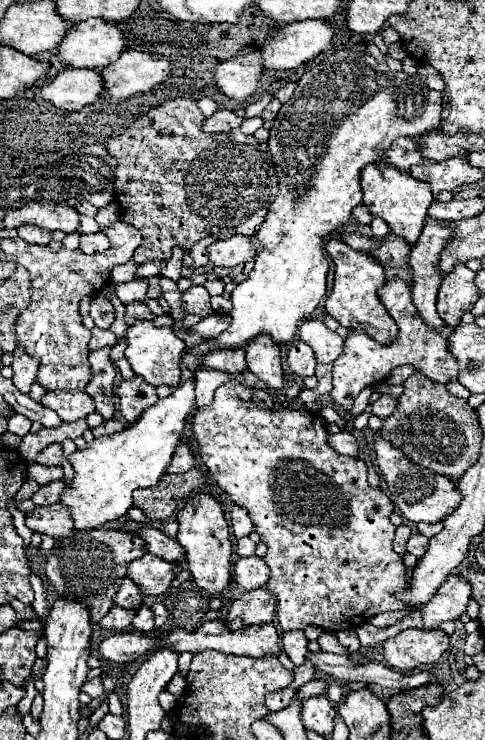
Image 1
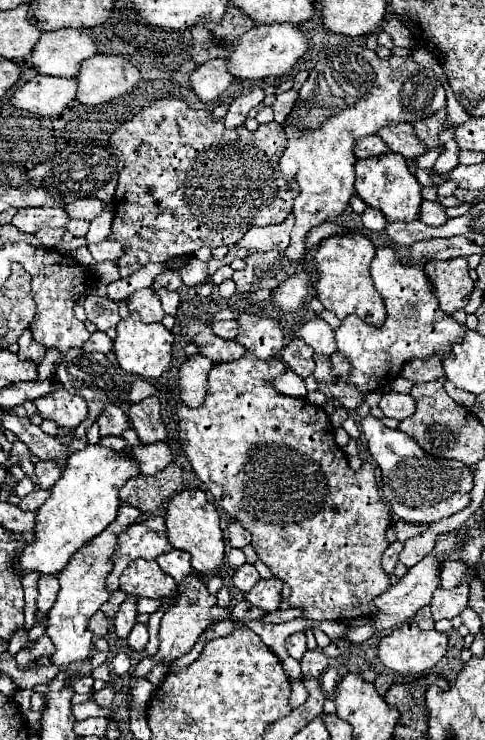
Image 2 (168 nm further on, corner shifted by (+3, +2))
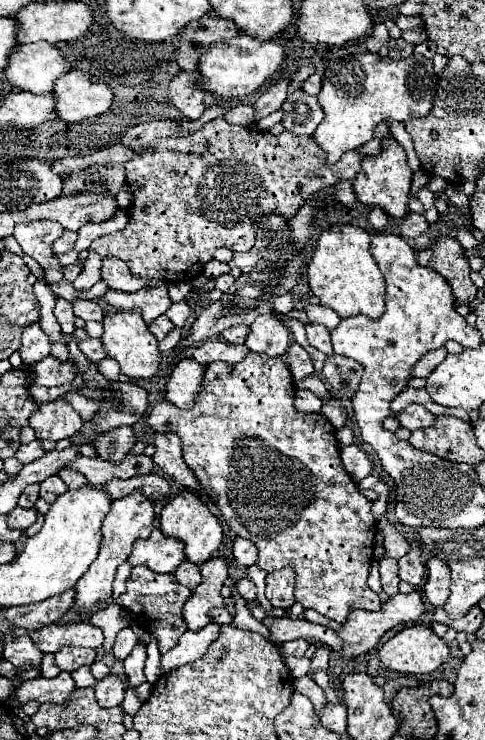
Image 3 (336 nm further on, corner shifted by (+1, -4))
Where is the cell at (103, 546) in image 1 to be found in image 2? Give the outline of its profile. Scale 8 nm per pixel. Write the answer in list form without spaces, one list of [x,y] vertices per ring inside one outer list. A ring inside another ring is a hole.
[[[149,518],[145,522],[129,526],[119,536],[119,548],[113,554],[113,570],[107,576],[107,590],[113,594],[119,590],[119,576],[123,568],[127,568],[133,560],[145,558],[155,560],[161,554],[167,554],[173,546],[169,546],[169,540],[165,536],[165,520],[163,518]]]

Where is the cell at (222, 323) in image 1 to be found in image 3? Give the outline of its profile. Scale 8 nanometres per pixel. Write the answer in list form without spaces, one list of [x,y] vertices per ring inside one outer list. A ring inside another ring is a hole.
[[[233,326],[233,328],[227,328],[221,332],[223,340],[229,342],[229,344],[243,344],[245,342],[245,336],[247,336],[247,326]]]

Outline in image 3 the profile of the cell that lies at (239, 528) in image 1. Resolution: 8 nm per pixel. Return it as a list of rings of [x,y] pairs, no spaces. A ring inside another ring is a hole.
[[[237,536],[233,542],[233,556],[241,566],[251,566],[257,560],[257,548],[253,542]]]

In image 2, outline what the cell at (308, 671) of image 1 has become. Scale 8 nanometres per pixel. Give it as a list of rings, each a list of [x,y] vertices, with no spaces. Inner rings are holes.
[[[307,650],[307,654],[303,654],[301,658],[303,678],[321,678],[327,666],[329,666],[329,660],[321,650]]]

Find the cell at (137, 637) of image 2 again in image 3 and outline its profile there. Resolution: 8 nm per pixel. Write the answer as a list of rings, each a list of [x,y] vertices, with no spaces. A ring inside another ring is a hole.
[[[137,642],[135,648],[131,650],[131,654],[123,662],[125,674],[129,678],[129,686],[139,686],[145,682],[145,674],[143,674],[145,658],[147,658],[147,648],[141,642]]]

